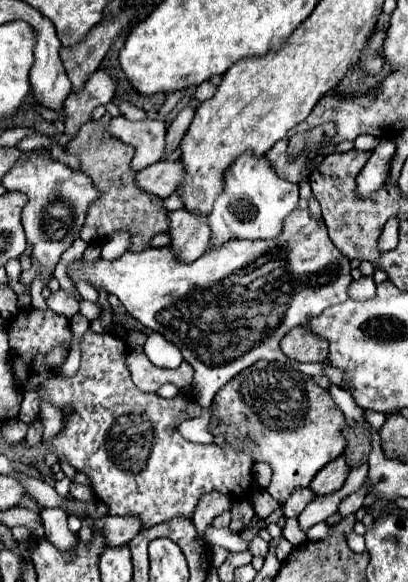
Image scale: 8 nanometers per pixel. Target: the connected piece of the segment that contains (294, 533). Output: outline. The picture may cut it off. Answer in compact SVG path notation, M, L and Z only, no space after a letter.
M289 518L289 520L287 520L287 524L285 524L285 528L283 528L283 536L285 536L295 548L297 548L301 542L307 540L307 536L305 536L305 532L301 530L297 518Z

